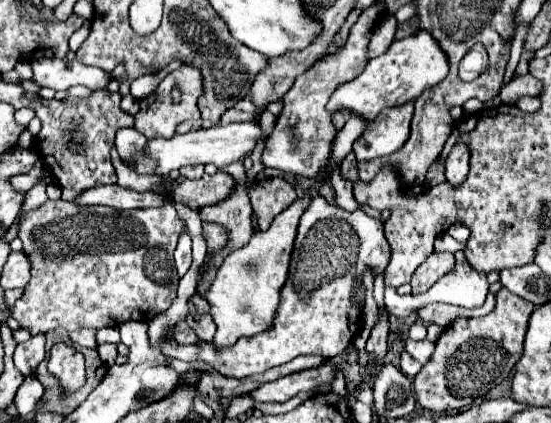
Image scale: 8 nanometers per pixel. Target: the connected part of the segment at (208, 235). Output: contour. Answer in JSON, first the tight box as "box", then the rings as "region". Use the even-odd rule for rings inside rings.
{"box":[203,225,227,251],"region":[[[203,225],[203,235],[207,239],[209,251],[219,251],[227,241],[225,231],[219,225]]]}

